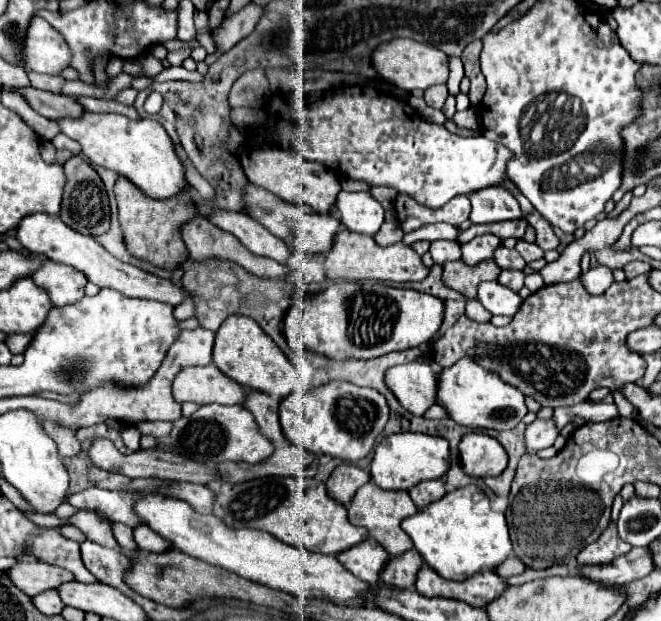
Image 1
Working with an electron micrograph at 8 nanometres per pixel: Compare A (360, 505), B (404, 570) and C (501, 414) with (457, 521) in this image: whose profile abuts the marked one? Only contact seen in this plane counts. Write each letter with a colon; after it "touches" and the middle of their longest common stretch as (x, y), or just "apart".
A: touches (405, 531)
B: touches (419, 554)
C: apart

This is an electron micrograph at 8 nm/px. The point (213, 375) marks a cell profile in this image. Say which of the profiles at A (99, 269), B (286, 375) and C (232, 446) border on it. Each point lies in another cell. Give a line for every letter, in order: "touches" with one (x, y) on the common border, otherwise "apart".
A: apart
B: touches (228, 377)
C: touches (222, 404)

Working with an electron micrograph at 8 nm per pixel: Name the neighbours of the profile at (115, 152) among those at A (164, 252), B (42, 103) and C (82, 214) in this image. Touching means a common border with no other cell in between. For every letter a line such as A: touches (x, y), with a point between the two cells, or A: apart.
A: touches (148, 195)
B: touches (71, 118)
C: touches (87, 160)

